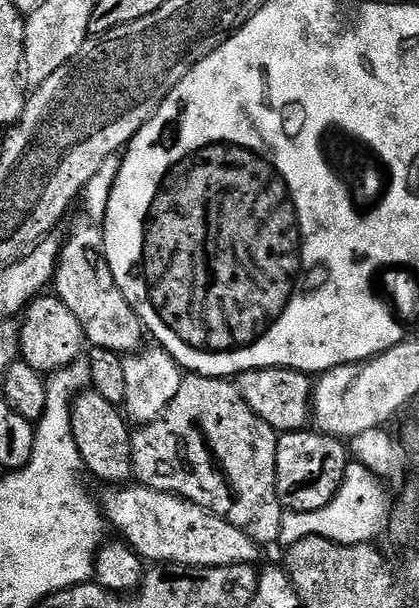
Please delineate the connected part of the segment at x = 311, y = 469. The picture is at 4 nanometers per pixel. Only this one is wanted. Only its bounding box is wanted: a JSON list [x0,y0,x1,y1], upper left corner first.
[276,428,348,512]

